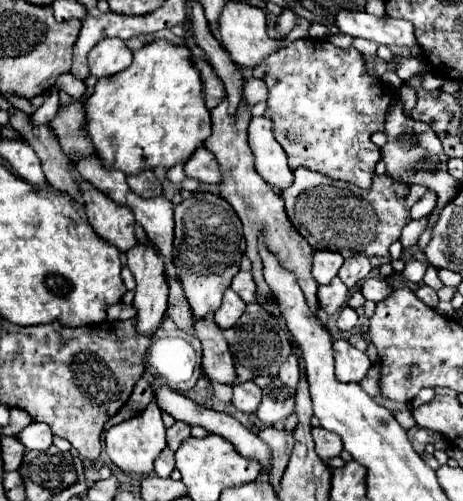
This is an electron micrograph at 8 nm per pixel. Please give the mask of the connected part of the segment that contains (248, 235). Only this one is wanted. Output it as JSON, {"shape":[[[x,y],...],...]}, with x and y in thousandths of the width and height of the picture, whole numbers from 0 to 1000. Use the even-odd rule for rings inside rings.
{"shape":[[[484,196],[462,220],[454,220],[454,228],[458,228],[458,271],[441,283],[441,291],[471,315],[475,339],[484,347],[484,363],[471,371],[471,383],[492,407],[501,407],[505,423],[514,427],[514,435],[523,443],[527,475],[536,487],[531,511],[544,519],[544,551],[549,551],[549,563],[557,571],[557,583],[579,587],[579,571],[566,555],[566,523],[562,523],[562,507],[557,507],[557,467],[562,467],[562,459],[575,455],[579,499],[587,499],[596,507],[596,515],[605,515],[605,527],[613,535],[622,535],[639,547],[665,607],[683,623],[687,619],[687,611],[683,611],[687,567],[670,543],[674,495],[665,487],[657,487],[657,479],[648,475],[648,467],[639,467],[639,459],[631,459],[622,431],[613,427],[609,395],[592,383],[592,375],[579,363],[570,363],[570,355],[549,335],[549,311],[544,311],[544,299],[540,299],[536,279],[531,279],[531,255],[536,255],[536,244],[544,236],[536,204],[527,204],[527,196],[523,196],[518,212],[510,216],[510,228],[492,228],[492,200]]]}

